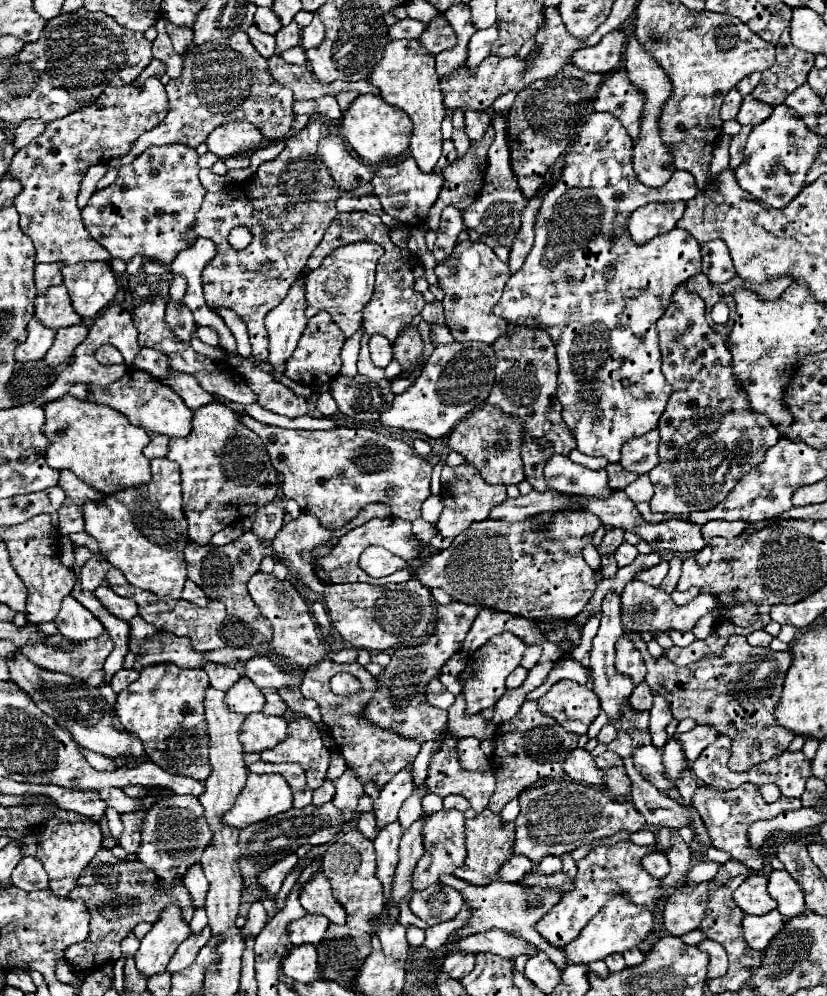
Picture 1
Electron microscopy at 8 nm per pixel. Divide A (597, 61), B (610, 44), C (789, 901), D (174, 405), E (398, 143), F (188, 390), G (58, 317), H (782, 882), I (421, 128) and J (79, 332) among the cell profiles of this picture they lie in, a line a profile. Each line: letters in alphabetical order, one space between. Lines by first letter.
A B
C H
D
E
F
G
I
J

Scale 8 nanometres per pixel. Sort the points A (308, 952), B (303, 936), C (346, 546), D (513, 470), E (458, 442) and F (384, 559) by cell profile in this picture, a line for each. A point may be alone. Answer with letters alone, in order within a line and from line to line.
A
B
C
D E
F

